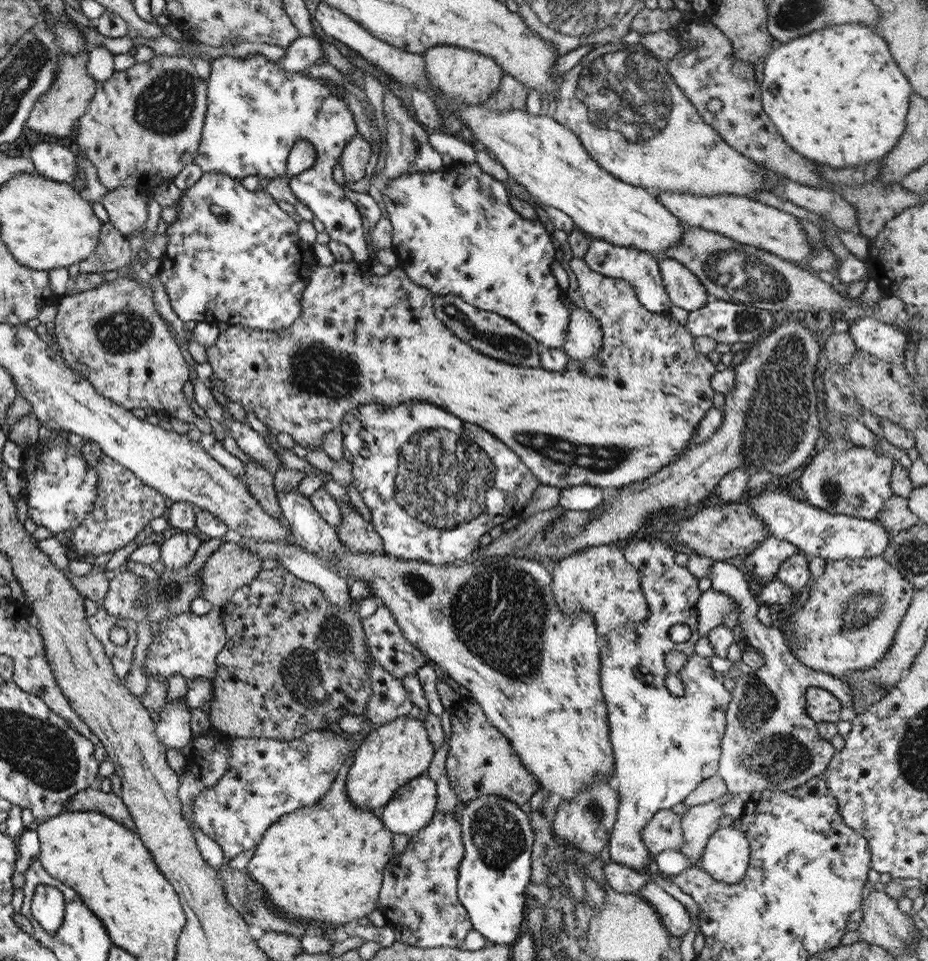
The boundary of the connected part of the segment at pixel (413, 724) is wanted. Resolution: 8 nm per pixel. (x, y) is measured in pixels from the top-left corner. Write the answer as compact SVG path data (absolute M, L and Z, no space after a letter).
M407 714L373 728L373 730L365 734L358 746L359 748L353 753L355 760L351 762L347 772L345 793L347 793L350 803L354 804L355 809L373 811L373 813L378 813L379 810L383 809L383 805L387 804L388 800L391 800L393 793L399 787L406 784L409 780L425 774L435 753L433 745L427 738L423 723L419 719L411 719Z

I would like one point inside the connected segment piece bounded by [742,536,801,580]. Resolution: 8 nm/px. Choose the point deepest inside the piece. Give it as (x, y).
(770, 552)

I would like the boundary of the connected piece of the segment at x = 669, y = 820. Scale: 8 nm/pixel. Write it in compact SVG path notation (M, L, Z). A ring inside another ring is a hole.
M659 810L640 832L641 842L648 853L657 856L664 850L678 850L682 845L682 831L679 828L680 816L671 810Z

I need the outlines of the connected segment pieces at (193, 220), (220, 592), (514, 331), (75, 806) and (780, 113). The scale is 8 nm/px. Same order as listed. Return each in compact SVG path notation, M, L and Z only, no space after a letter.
M202 173L200 178L192 186L181 191L176 202L177 216L175 220L168 224L163 236L167 239L166 249L160 256L160 267L155 276L163 285L164 292L169 298L169 306L177 315L177 318L184 322L195 320L195 322L206 322L217 325L224 322L226 325L241 325L245 328L259 331L277 332L281 328L287 328L295 319L299 318L299 302L303 290L307 288L307 281L311 276L311 268L315 267L315 259L312 255L311 245L302 242L298 237L298 224L293 217L283 212L275 203L274 199L263 188L256 190L246 190L241 185L240 179L234 179L219 173Z
M223 542L215 552L209 554L198 572L202 588L199 597L207 600L213 607L224 607L231 595L242 586L249 584L261 570L261 561L257 555L249 553L239 542Z
M435 295L432 302L435 318L439 319L458 340L465 342L473 350L493 360L500 360L515 366L527 368L540 366L541 346L510 320L502 318L499 314L486 313L483 310L474 308L456 295Z
M86 789L77 793L73 798L67 799L64 804L65 811L92 811L121 824L124 828L135 831L133 820L129 817L126 806L119 796L112 792L107 794L100 790Z
M858 23L827 26L781 42L764 59L759 90L762 109L783 142L803 158L837 169L877 161L895 146L906 127L908 98L912 93L883 37Z

